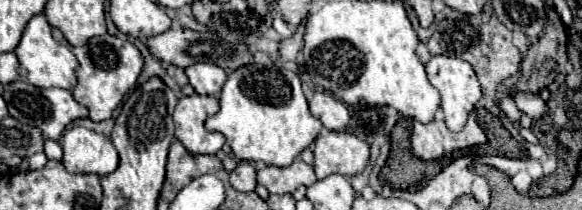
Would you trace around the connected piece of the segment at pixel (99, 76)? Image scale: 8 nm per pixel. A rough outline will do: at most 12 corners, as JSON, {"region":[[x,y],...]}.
{"region":[[106,33],[72,53],[74,99],[110,119],[144,69],[138,47]]}

